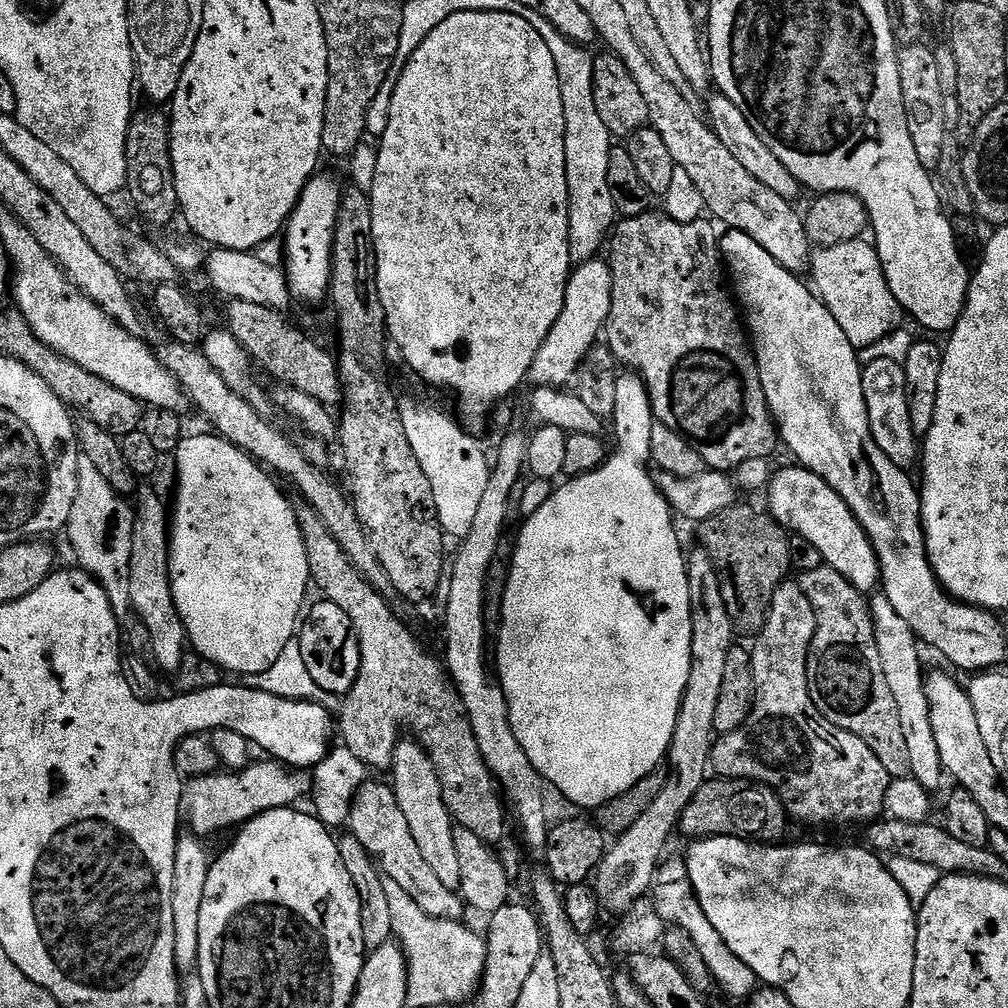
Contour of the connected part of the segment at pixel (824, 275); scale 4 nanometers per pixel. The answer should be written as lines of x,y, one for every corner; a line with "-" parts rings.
861,238
838,246
816,248
810,256
810,277
812,276
811,283
814,285
815,295
827,306
834,322
838,322
838,326
842,328
842,334
846,334
852,347
857,350
870,346
886,338
891,332
897,331
901,327
900,316
902,317
900,304
897,303
894,294
890,294
890,286
884,277
876,249
866,241
867,239

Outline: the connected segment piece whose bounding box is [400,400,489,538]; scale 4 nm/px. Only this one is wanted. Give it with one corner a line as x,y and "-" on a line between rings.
403,401
400,407
402,430
406,430
406,442
422,466
422,474
428,483
428,495
434,515
445,537
462,538
470,534
470,526
486,491
489,471
486,468
485,445
480,445
468,432
451,424
442,413
412,401

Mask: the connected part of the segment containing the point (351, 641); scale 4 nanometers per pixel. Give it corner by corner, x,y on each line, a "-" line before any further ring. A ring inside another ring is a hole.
321,599
321,604
316,604
307,609
306,619
298,632
302,658
306,662
306,670
310,670
310,678
318,685
321,693
333,692
337,698
343,698
354,686
359,674
359,640
352,628
351,620
341,606
336,606
328,599

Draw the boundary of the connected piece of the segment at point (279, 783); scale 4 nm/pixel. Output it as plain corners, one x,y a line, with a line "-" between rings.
271,758
261,764
249,763
243,771
233,771
228,776
213,774
189,779
182,788
182,812
197,837
207,838
227,828
243,826
255,816
270,810
299,805
299,800
309,795
310,776
307,771
289,768

